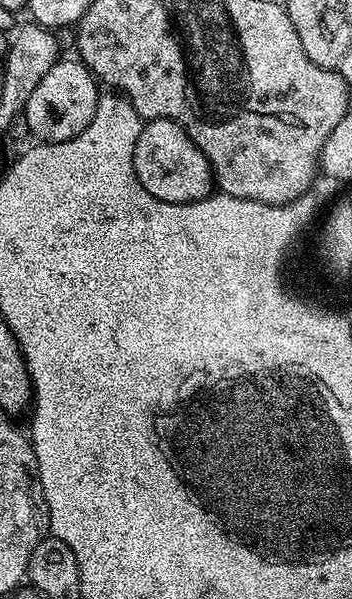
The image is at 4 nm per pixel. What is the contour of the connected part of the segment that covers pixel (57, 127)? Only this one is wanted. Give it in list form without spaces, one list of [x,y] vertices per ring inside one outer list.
[[[59,60],[53,65],[51,72],[47,72],[43,80],[39,80],[35,92],[31,92],[31,100],[27,100],[25,105],[23,116],[29,125],[30,135],[45,144],[66,142],[79,136],[79,132],[83,132],[95,116],[98,97],[99,83],[84,62]]]

